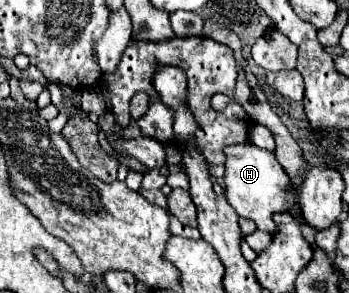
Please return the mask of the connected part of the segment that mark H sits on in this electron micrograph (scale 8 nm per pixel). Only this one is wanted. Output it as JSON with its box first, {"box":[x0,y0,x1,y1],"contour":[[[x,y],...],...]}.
{"box":[225,142,295,232],"contour":[[[249,142],[245,144],[235,144],[227,146],[225,150],[225,198],[229,204],[235,208],[235,212],[243,218],[251,218],[259,230],[263,232],[273,232],[275,222],[273,214],[277,212],[287,212],[295,196],[291,194],[289,186],[289,176],[283,170],[283,166],[277,162],[275,154],[263,148],[257,148]]]}

